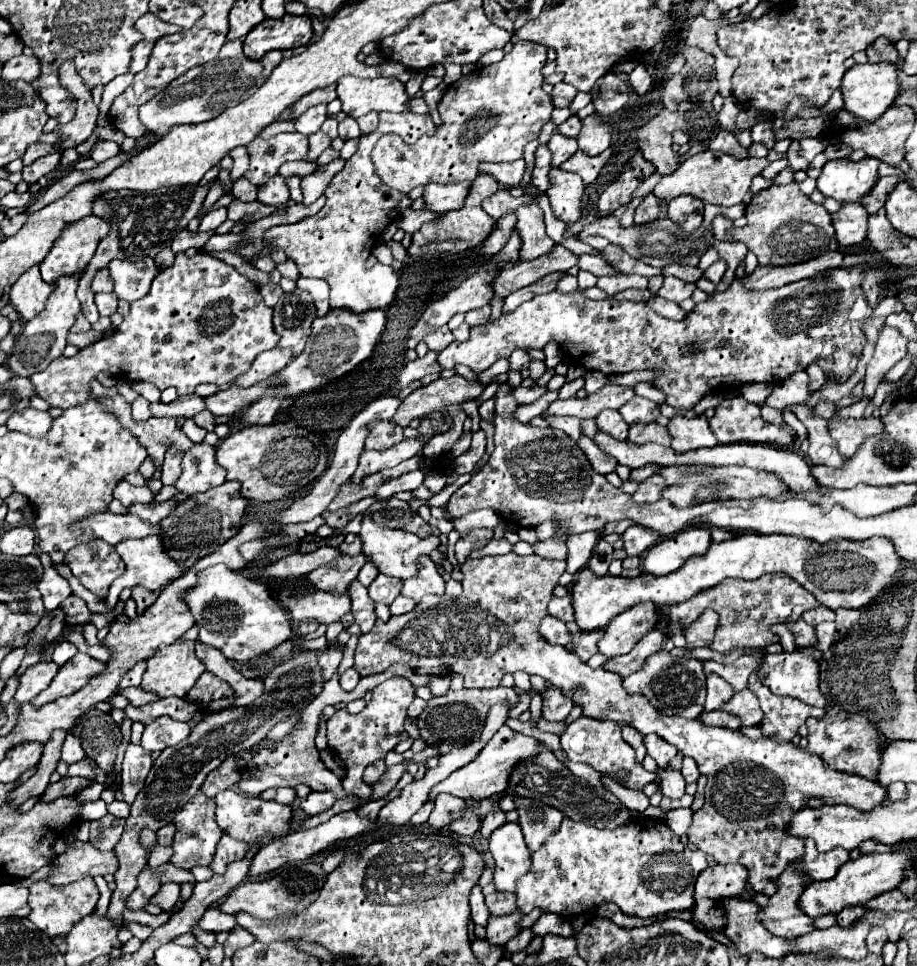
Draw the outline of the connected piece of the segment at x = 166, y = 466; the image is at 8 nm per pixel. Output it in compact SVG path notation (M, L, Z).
M169 449L165 455L165 463L163 463L163 475L161 481L163 485L175 485L177 479L181 477L181 457L183 453L179 453L177 449Z

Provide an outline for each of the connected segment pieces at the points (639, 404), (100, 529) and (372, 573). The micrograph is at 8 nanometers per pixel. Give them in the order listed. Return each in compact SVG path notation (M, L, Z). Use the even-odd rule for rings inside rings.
M633 397L629 403L625 403L625 405L621 407L619 413L621 413L621 417L623 417L629 425L633 425L635 421L651 423L651 421L655 421L657 415L659 415L659 405L653 403L653 401L649 401L649 399L645 399L645 397Z
M113 513L91 515L79 521L77 527L91 527L97 539L103 539L111 545L117 545L117 541L125 541L129 537L141 539L161 533L159 525L151 525L137 515L113 515Z
M365 563L363 567L361 567L361 571L359 571L359 581L365 585L365 587L369 587L371 585L371 581L375 579L379 575L379 569L373 565L373 563Z

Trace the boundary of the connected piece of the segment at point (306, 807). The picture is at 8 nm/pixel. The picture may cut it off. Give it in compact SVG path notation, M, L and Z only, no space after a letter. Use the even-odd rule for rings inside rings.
M311 791L305 799L301 799L301 811L307 813L307 815L319 815L323 813L325 809L333 807L337 799L331 795L331 793L325 793L325 791Z

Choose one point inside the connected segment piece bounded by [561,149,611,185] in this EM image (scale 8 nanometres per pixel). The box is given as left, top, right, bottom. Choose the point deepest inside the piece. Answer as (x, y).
(588, 168)

